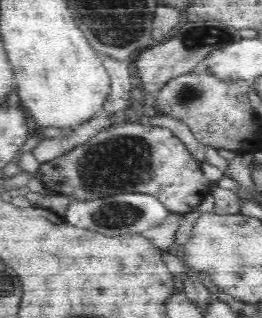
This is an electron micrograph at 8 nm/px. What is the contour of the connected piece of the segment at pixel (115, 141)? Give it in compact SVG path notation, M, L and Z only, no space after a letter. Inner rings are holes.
M136 123L113 125L111 128L99 131L85 144L41 163L36 174L50 193L63 195L72 203L82 203L123 193L145 193L158 198L170 212L187 213L197 210L201 201L212 192L211 183L201 172L201 163L193 159L181 139L165 127Z

